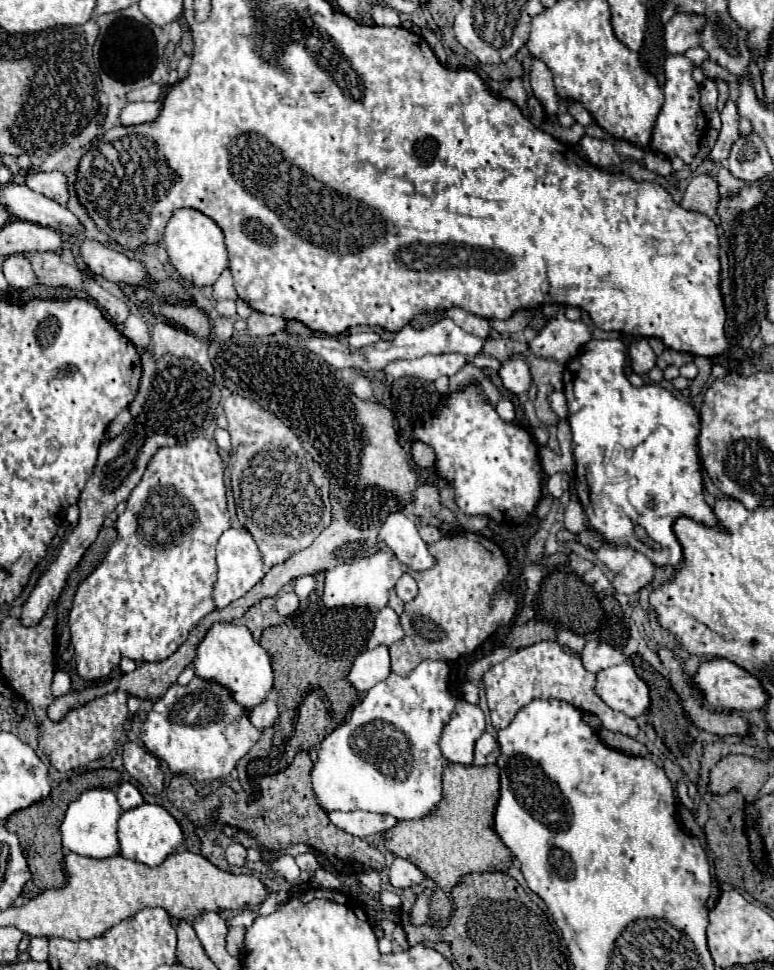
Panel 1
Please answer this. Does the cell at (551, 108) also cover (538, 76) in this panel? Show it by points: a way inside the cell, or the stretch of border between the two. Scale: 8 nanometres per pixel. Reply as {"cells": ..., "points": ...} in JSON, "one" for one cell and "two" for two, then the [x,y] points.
{"cells":"one","points":[[543,94]]}

